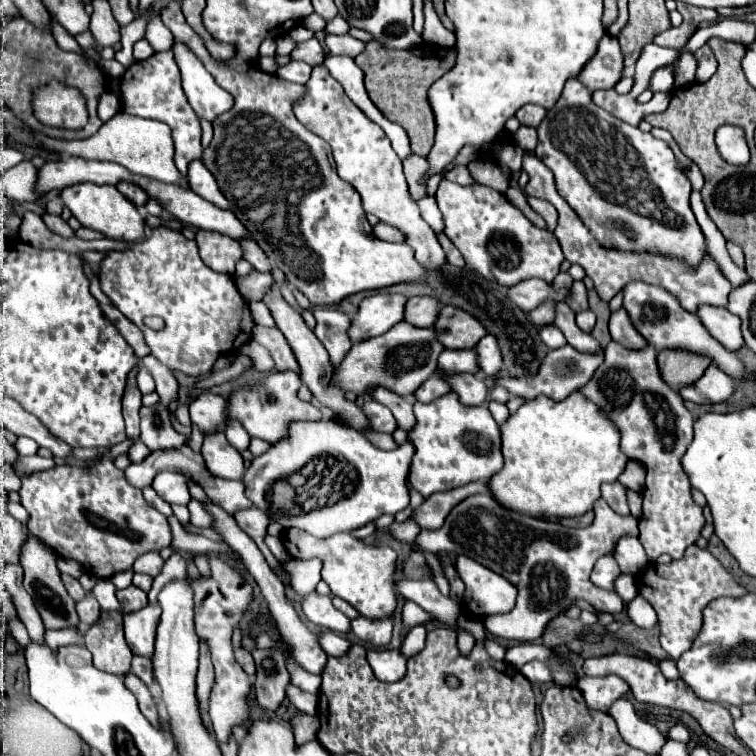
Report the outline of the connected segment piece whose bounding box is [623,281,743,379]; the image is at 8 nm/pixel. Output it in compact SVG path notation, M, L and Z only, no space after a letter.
M633 281L633 283L625 285L623 293L625 293L623 307L627 309L631 321L635 323L635 329L657 351L663 351L663 349L685 349L685 351L691 351L691 353L709 355L733 379L741 379L743 377L743 363L739 359L735 359L735 355L731 351L727 351L723 345L719 345L719 341L715 341L709 335L709 331L703 327L701 319L695 313L685 311L679 305L679 301L675 299L675 295L671 295L663 287L649 285L649 283L643 283L643 281Z

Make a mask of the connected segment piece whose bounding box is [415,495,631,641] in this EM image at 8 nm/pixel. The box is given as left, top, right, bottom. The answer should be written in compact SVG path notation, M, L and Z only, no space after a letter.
M473 495L453 507L441 529L423 529L415 543L433 553L447 551L467 555L491 571L511 577L511 583L519 589L515 609L507 615L489 615L483 619L483 625L495 637L533 641L541 637L547 623L565 611L575 597L597 605L601 611L623 611L623 599L615 591L605 591L593 585L589 575L595 561L609 553L625 533L631 533L631 517L617 515L605 499L595 503L595 521L589 527L569 529L559 523L549 523L511 511L497 503L491 495Z

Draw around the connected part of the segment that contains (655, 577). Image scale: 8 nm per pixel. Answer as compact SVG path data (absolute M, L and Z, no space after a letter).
M691 545L683 559L669 565L647 563L643 571L637 573L637 595L647 599L659 615L661 629L661 647L677 661L685 651L691 649L695 637L703 625L703 609L709 601L717 597L743 597L747 593L735 577L707 551L697 545Z

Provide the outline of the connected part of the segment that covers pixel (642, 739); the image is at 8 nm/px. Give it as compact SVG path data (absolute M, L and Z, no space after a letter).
M619 699L619 703L613 703L609 709L609 715L615 719L621 737L631 745L647 753L659 753L665 739L659 733L659 729L643 719L637 717L633 705L627 699Z

